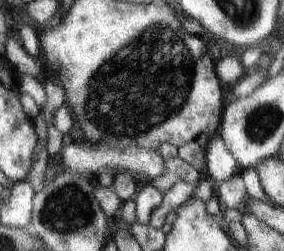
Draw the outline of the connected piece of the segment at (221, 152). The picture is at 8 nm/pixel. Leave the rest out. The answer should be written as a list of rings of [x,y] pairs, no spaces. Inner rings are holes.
[[[215,134],[209,138],[205,151],[205,175],[213,181],[214,185],[231,179],[233,174],[241,173],[238,161],[219,135]]]

